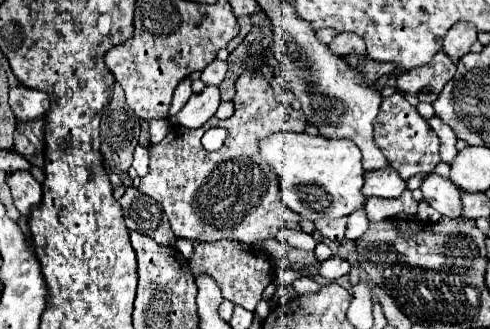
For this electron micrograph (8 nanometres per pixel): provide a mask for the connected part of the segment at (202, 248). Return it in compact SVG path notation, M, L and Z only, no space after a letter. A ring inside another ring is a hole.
M216 240L216 242L200 242L194 246L192 260L188 262L192 274L198 278L202 274L208 274L218 284L222 298L246 308L254 310L256 304L262 300L264 288L270 284L270 254L262 250L244 250L242 242L236 240Z

